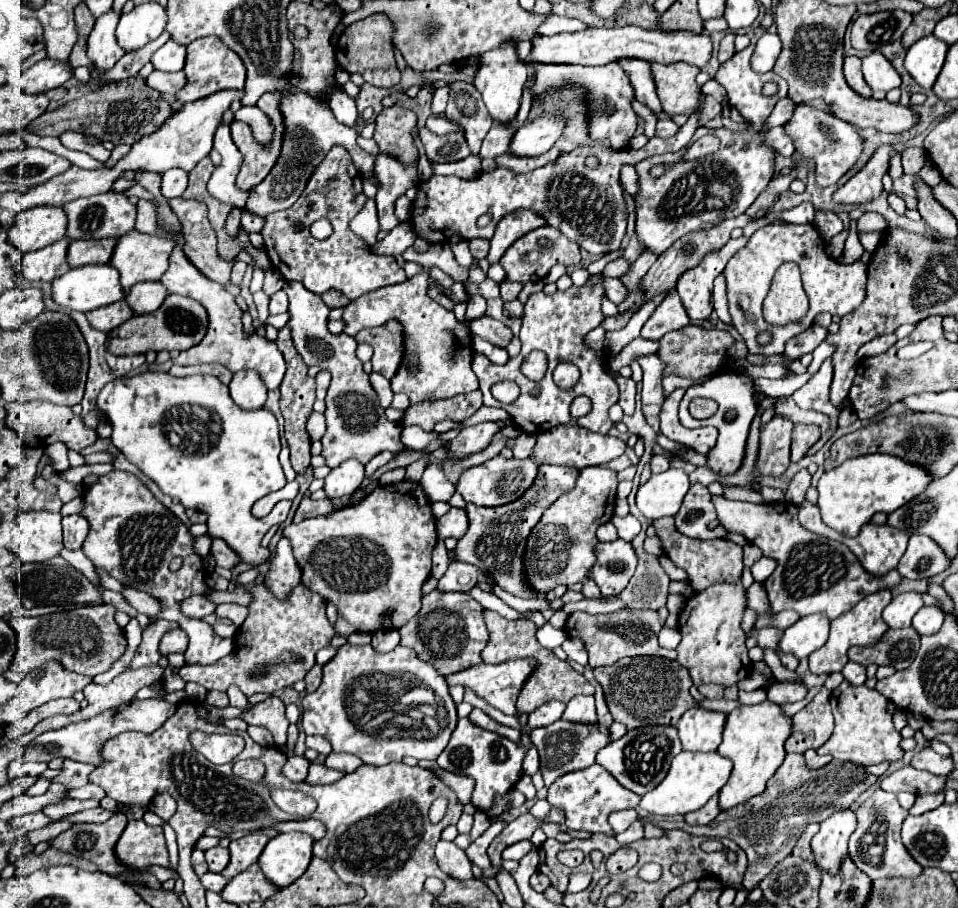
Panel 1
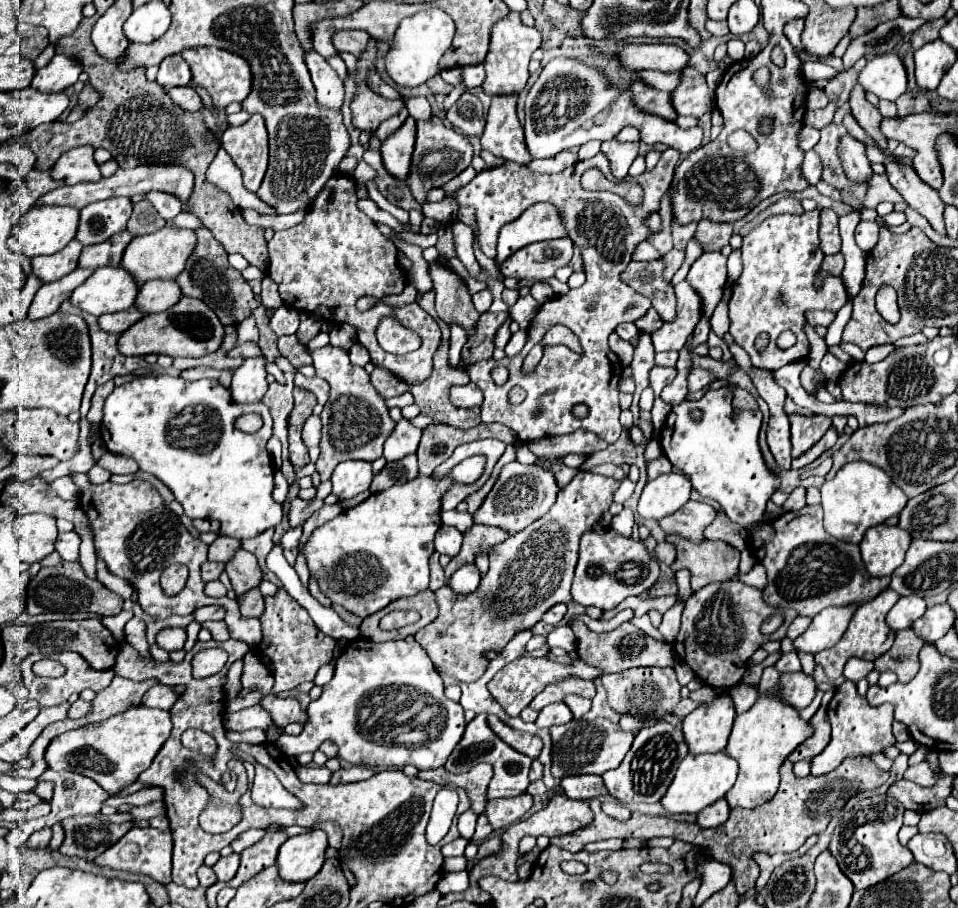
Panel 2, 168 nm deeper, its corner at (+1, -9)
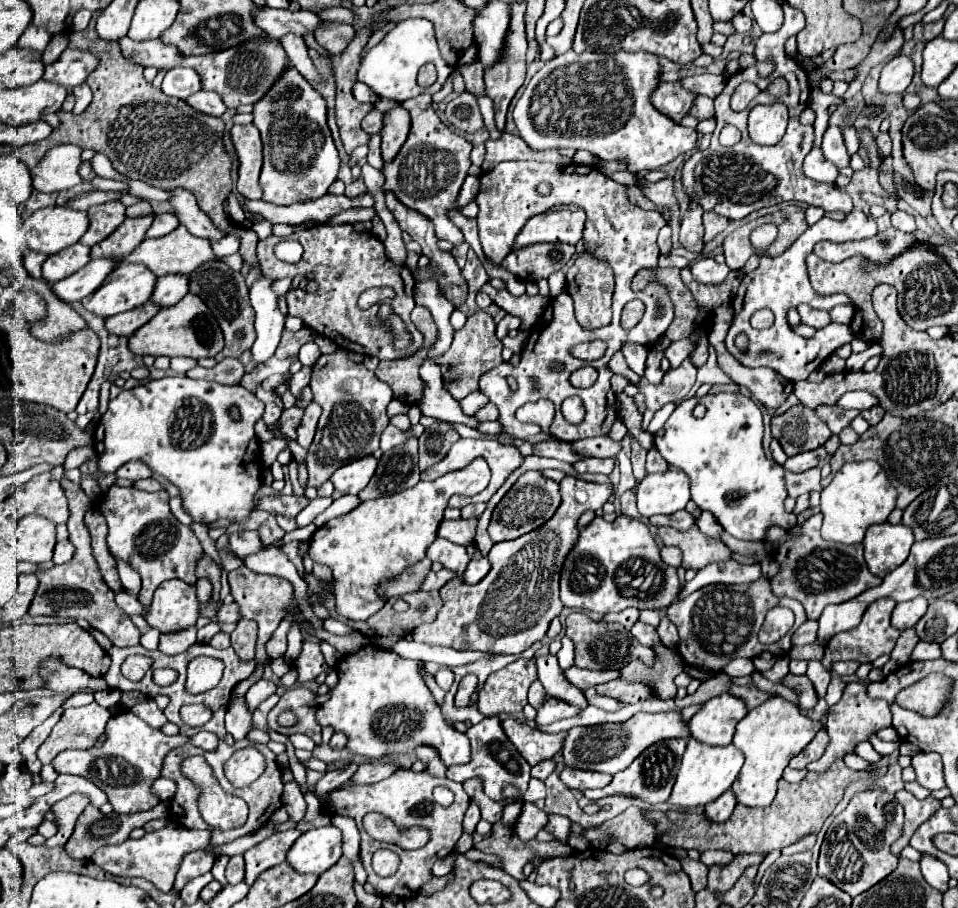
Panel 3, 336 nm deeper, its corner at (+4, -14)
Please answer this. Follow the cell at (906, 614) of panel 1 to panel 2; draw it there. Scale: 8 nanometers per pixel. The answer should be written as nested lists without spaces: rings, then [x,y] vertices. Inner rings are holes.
[[[917,595],[913,597],[901,597],[893,609],[887,615],[887,625],[893,631],[901,631],[901,629],[909,629],[921,615],[925,613],[925,601]]]

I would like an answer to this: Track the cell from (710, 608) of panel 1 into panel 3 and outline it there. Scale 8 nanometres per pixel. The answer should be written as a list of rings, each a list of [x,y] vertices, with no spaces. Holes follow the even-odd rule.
[[[760,578],[752,584],[740,584],[740,586],[726,586],[726,584],[704,586],[686,600],[674,602],[666,610],[666,614],[672,620],[672,624],[678,628],[680,642],[676,650],[682,656],[682,660],[688,666],[708,668],[710,672],[718,674],[732,658],[754,658],[764,650],[770,650],[774,656],[788,654],[788,650],[792,648],[790,632],[772,646],[764,646],[758,642],[758,630],[764,622],[764,616],[774,606],[788,606],[794,612],[796,622],[792,630],[796,630],[806,620],[802,604],[788,598],[776,598],[770,590],[768,578]]]

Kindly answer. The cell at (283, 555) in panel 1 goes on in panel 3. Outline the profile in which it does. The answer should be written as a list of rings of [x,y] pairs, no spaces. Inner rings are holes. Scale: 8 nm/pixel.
[[[314,498],[314,500],[302,510],[302,514],[296,516],[296,524],[298,524],[298,528],[312,524],[314,518],[316,518],[318,514],[322,514],[330,504],[332,504],[332,498]]]

